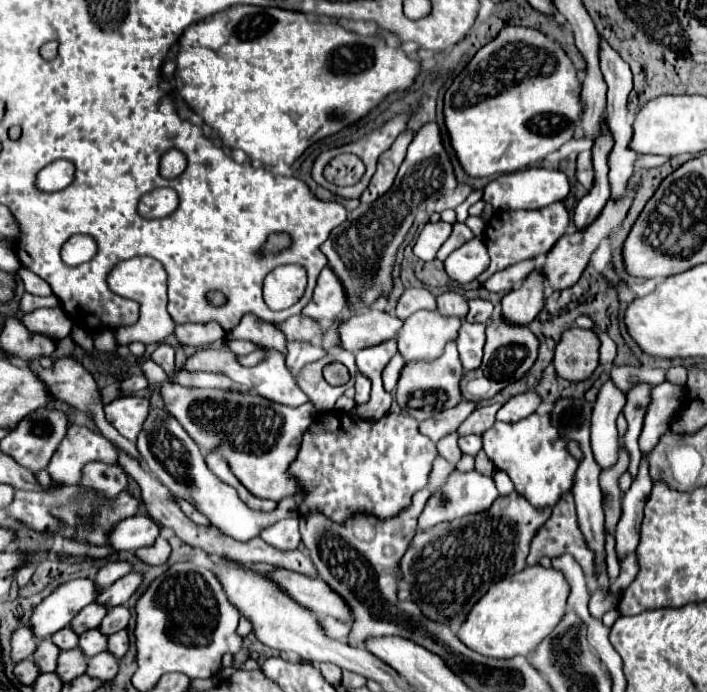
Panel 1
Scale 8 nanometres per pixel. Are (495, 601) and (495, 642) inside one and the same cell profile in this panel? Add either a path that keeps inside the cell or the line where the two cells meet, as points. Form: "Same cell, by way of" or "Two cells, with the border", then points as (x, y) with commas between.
Same cell, by way of (500, 622)

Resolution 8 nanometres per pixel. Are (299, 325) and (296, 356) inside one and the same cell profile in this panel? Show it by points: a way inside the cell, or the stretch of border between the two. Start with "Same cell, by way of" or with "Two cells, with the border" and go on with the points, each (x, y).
Two cells, with the border (287, 342), (304, 341), (309, 343), (320, 344)

